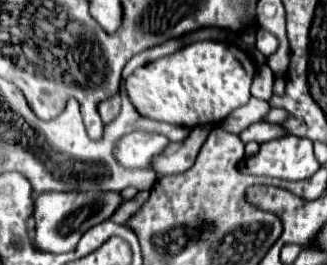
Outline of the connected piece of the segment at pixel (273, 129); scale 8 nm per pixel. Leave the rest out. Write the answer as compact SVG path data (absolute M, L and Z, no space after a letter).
M257 122L253 126L249 126L247 130L243 130L239 134L239 138L247 144L251 140L263 144L263 142L269 142L269 140L275 140L275 138L281 138L281 136L287 136L289 132L285 132L285 128L281 128L281 124L269 124L269 122Z

